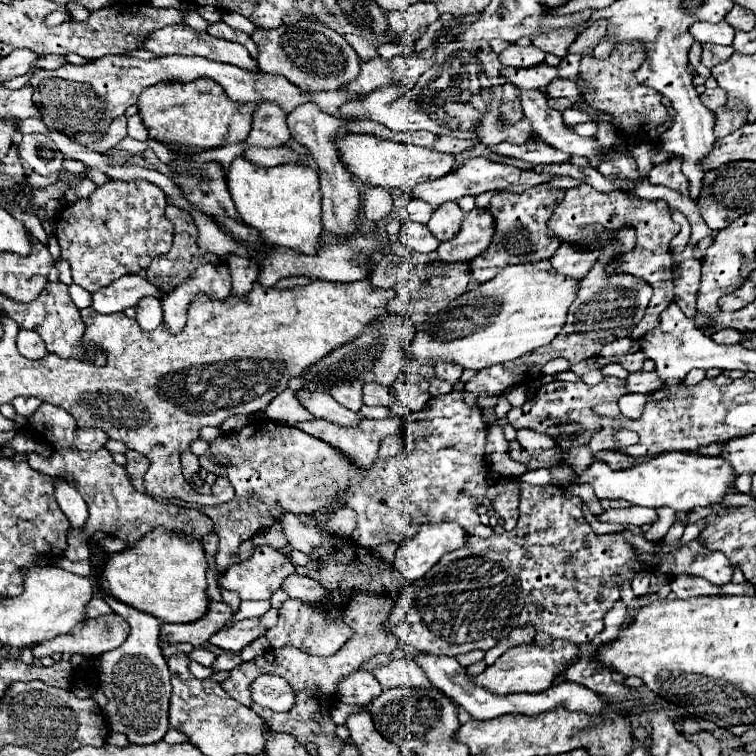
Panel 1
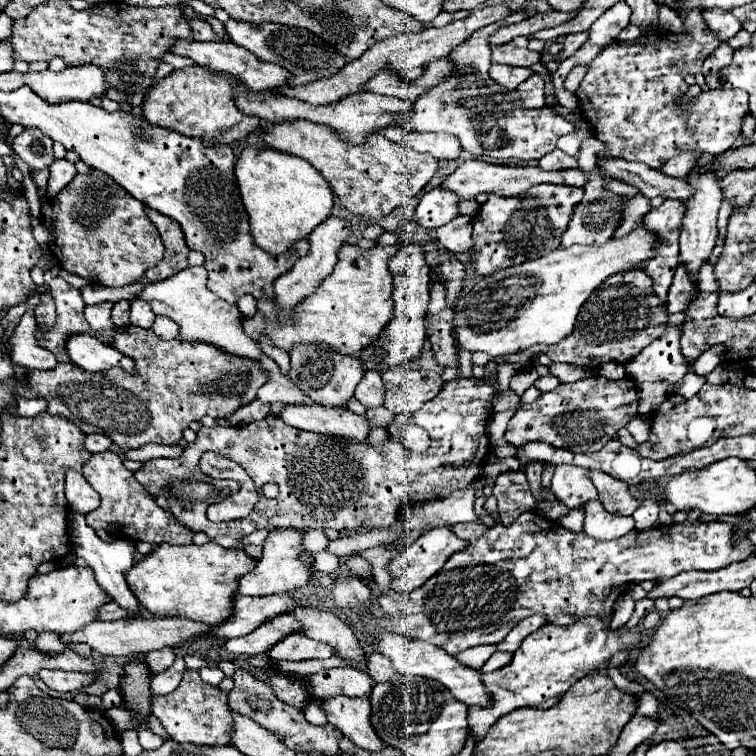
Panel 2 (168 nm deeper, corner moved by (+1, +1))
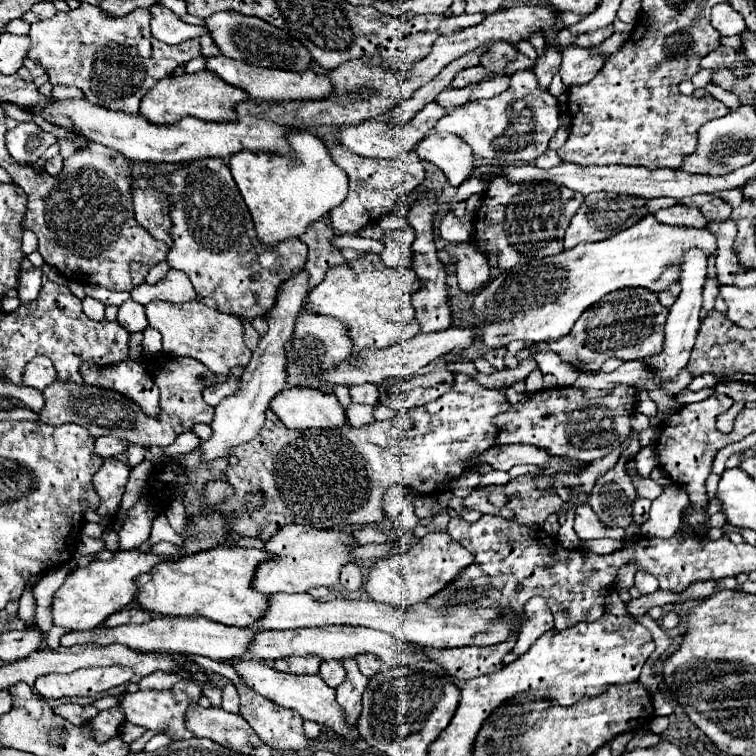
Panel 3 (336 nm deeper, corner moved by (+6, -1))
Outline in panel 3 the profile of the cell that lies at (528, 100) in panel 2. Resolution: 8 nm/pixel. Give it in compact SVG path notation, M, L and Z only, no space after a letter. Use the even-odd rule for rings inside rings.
M549 46L547 54L543 58L539 58L537 64L533 66L533 74L537 76L537 82L541 84L541 90L549 88L551 78L559 72L559 64L561 64L561 54L553 46Z

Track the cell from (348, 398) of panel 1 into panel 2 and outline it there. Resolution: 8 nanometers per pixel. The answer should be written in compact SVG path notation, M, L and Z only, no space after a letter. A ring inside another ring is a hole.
M324 344L292 346L292 350L288 354L290 354L290 360L292 360L288 378L318 404L346 406L350 396L354 396L354 388L358 386L358 382L364 376L364 370L362 370L364 364L362 364L360 358L342 356L342 354L338 354L336 350L332 350L330 346L324 346Z

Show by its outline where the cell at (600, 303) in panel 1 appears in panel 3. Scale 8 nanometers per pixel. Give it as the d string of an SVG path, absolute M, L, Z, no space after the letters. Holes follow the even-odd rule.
M621 288L621 292L609 292L605 300L599 300L589 312L583 312L573 332L561 342L549 344L549 350L557 352L563 362L569 362L579 372L597 372L609 358L641 360L659 354L663 348L665 320L667 308L655 292L647 288Z

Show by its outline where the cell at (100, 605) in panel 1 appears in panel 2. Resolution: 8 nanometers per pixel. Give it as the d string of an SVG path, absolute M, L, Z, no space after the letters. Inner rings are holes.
M108 602L106 606L102 606L102 610L98 612L100 620L120 620L120 618L130 618L132 614L124 608L120 608L116 602Z

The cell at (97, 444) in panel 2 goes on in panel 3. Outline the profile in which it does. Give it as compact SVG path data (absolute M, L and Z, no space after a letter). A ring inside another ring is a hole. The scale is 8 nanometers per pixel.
M101 436L95 440L95 452L103 458L107 456L119 456L127 450L127 444L125 440L119 440L115 436Z

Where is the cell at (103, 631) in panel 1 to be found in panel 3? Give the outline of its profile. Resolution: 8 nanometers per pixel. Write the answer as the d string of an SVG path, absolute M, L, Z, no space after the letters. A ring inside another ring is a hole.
M157 616L145 624L127 624L117 628L93 628L93 630L75 630L61 636L61 646L75 646L75 644L123 644L127 648L133 648L135 652L169 652L169 654L201 654L213 660L231 660L241 658L247 650L247 644L253 638L251 628L239 628L239 626L225 626L217 624L207 618L193 618L193 616Z

